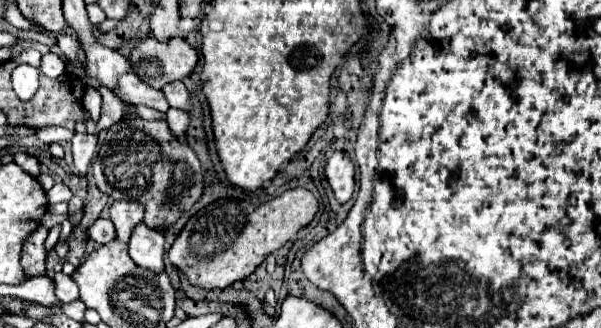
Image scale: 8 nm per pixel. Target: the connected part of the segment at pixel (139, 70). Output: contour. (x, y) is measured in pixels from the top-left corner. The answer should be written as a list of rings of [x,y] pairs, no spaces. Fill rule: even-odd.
[[[153,35],[137,41],[129,63],[135,75],[155,89],[163,89],[175,79],[185,79],[197,65],[197,51],[181,37],[157,41]]]

